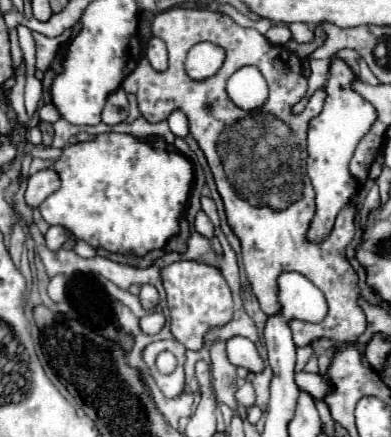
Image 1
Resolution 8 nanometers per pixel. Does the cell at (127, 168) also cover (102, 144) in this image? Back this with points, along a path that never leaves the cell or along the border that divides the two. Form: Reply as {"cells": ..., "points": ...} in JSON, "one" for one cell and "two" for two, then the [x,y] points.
{"cells":"one","points":[[107,163]]}

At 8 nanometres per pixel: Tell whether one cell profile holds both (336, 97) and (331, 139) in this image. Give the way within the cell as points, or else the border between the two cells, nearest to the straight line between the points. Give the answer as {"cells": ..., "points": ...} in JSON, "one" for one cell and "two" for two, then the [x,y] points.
{"cells":"one","points":[[336,118]]}

